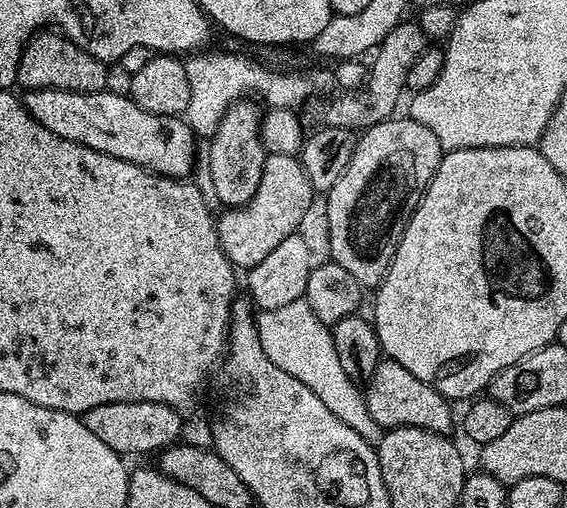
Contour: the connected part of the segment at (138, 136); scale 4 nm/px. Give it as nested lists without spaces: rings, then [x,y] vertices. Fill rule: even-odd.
[[[31,89],[25,94],[24,104],[40,123],[56,135],[83,147],[92,147],[104,155],[136,163],[161,177],[186,179],[194,165],[196,136],[181,116],[156,115],[141,109],[129,96],[100,93],[73,93],[63,89]]]

